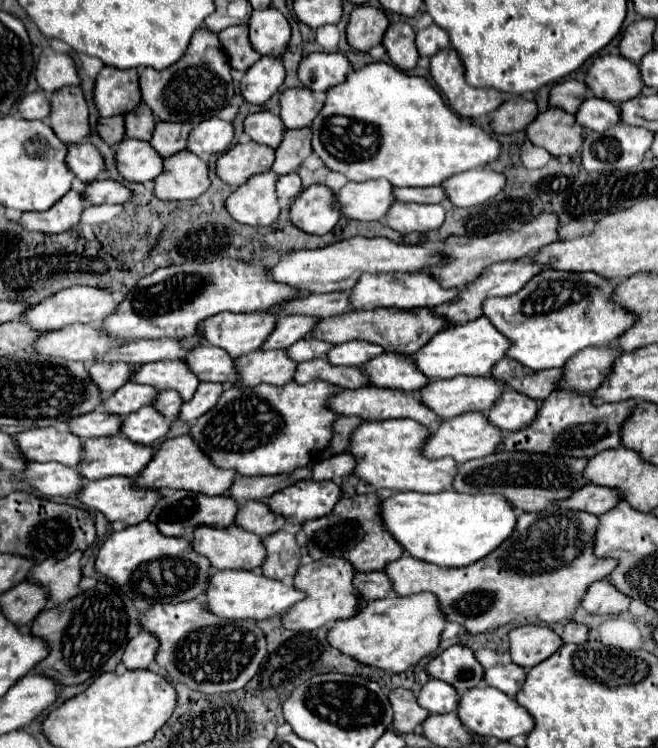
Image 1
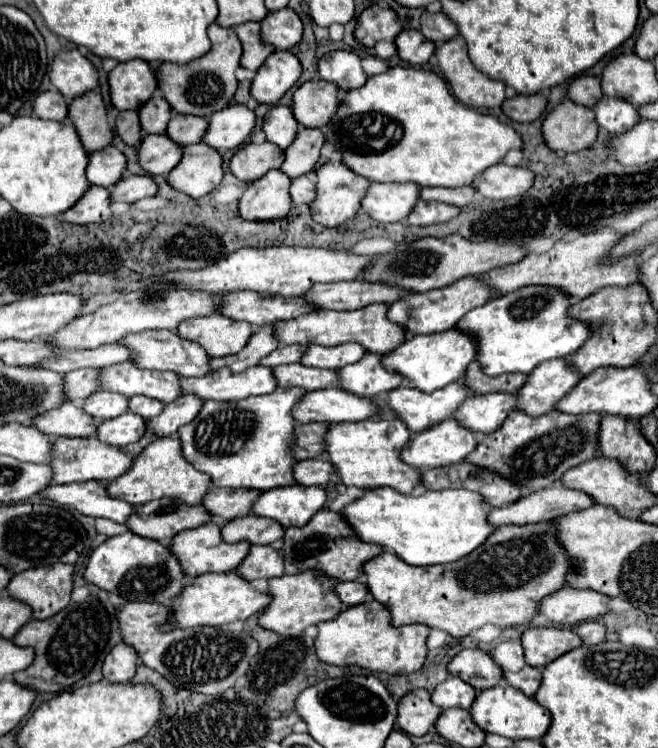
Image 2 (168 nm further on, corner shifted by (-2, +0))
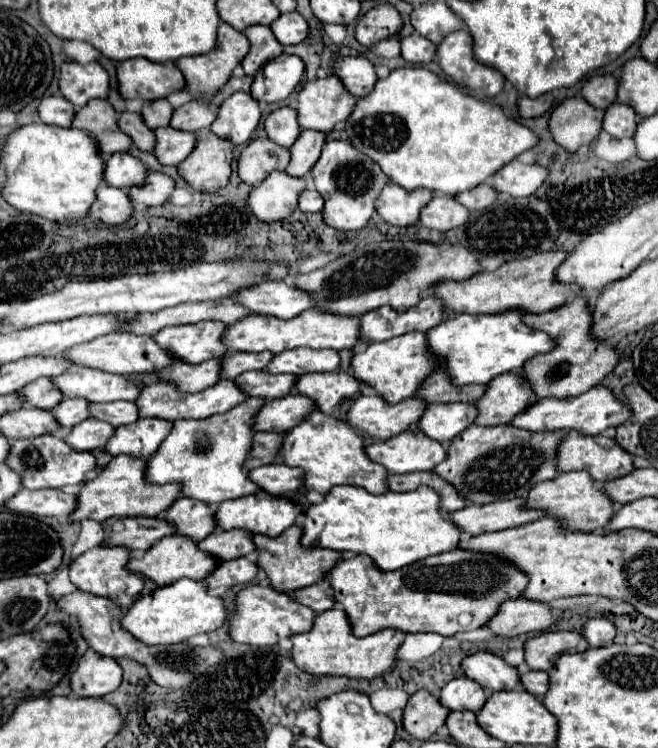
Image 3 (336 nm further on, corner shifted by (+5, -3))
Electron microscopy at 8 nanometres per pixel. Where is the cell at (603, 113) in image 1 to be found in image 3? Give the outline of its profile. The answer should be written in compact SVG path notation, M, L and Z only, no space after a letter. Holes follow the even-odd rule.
M614 103L612 107L606 109L604 115L604 131L610 133L614 139L622 139L622 137L634 137L636 133L636 123L638 115L636 111L632 111L632 107L624 105L624 103Z

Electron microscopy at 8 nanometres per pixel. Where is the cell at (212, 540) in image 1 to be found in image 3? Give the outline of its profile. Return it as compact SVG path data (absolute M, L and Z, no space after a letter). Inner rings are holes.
M168 535L164 539L160 539L158 543L154 543L142 557L134 557L128 561L128 571L140 573L146 579L152 579L156 585L164 587L170 585L182 577L194 579L194 581L202 581L206 579L214 567L216 567L216 559L212 559L212 555L200 551L190 539L180 539L180 535Z

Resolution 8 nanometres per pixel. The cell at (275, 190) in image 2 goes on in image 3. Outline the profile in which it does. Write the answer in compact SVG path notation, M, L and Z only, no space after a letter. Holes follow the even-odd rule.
M272 171L264 183L252 189L250 207L260 221L278 221L290 217L298 207L298 195L306 189L306 181L302 177L292 177L284 171Z

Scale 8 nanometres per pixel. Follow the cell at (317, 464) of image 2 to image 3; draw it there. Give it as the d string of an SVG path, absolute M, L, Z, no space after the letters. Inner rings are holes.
M270 463L258 469L248 471L248 479L258 485L262 491L274 497L290 497L302 485L300 469L284 467L282 463Z

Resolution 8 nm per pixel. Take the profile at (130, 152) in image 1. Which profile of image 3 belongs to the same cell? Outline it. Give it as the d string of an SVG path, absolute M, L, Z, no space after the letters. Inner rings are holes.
M174 127L156 129L156 149L154 155L162 165L180 165L194 149L198 133L178 131Z

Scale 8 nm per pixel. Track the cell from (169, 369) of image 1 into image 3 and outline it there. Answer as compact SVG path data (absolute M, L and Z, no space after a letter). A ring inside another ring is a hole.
M72 365L62 375L52 377L52 385L68 399L82 397L90 403L110 403L118 399L132 401L142 391L142 387L128 383L124 375L114 375L80 365Z

